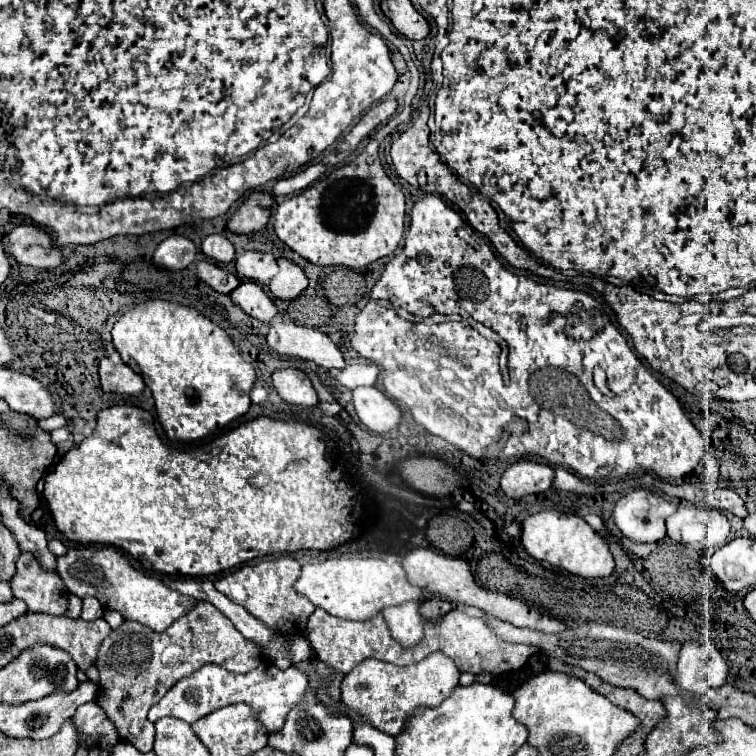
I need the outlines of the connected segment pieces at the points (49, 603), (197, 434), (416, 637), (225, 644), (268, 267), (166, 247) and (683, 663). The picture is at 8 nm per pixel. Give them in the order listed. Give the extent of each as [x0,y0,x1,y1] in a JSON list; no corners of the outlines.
[[11,553,69,615],[111,299,255,441],[383,601,423,647],[97,603,263,753],[235,251,277,283],[153,235,197,271],[675,643,729,697]]

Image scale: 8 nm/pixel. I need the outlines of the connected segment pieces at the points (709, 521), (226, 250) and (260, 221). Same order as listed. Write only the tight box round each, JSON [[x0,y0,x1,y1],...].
[[667,505,729,549],[201,235,235,263],[229,191,273,233]]

